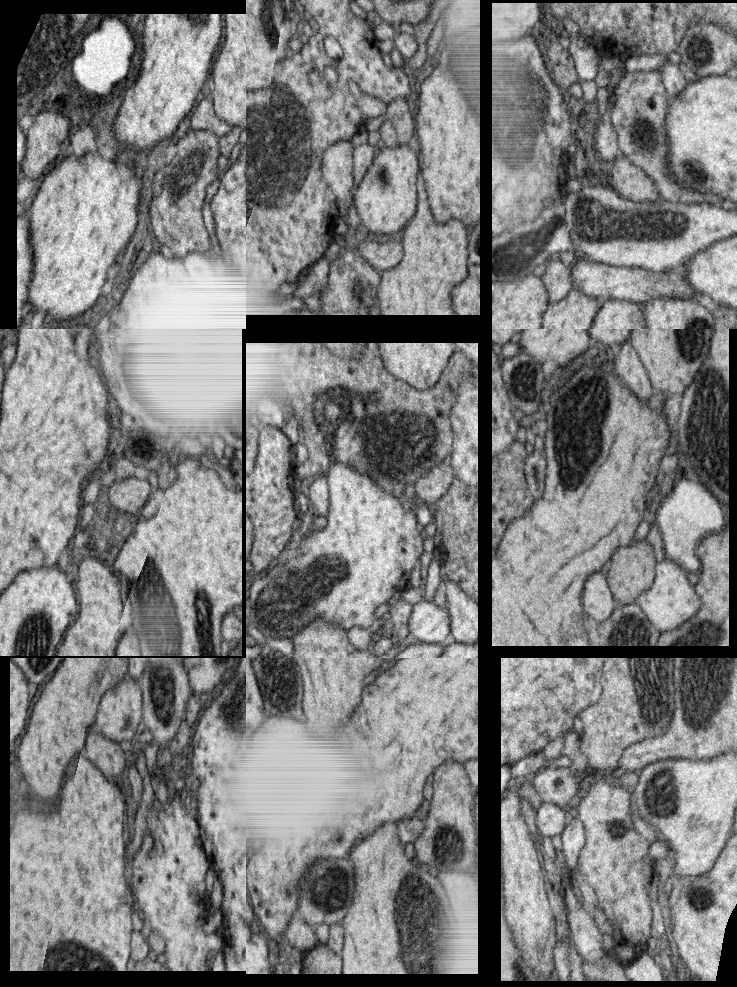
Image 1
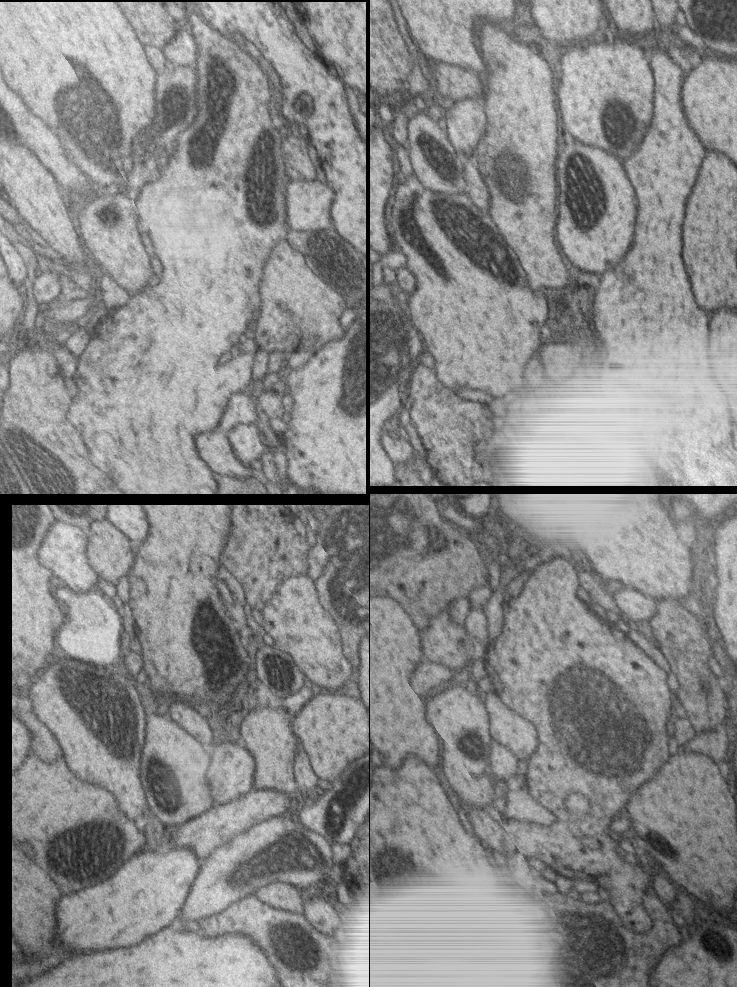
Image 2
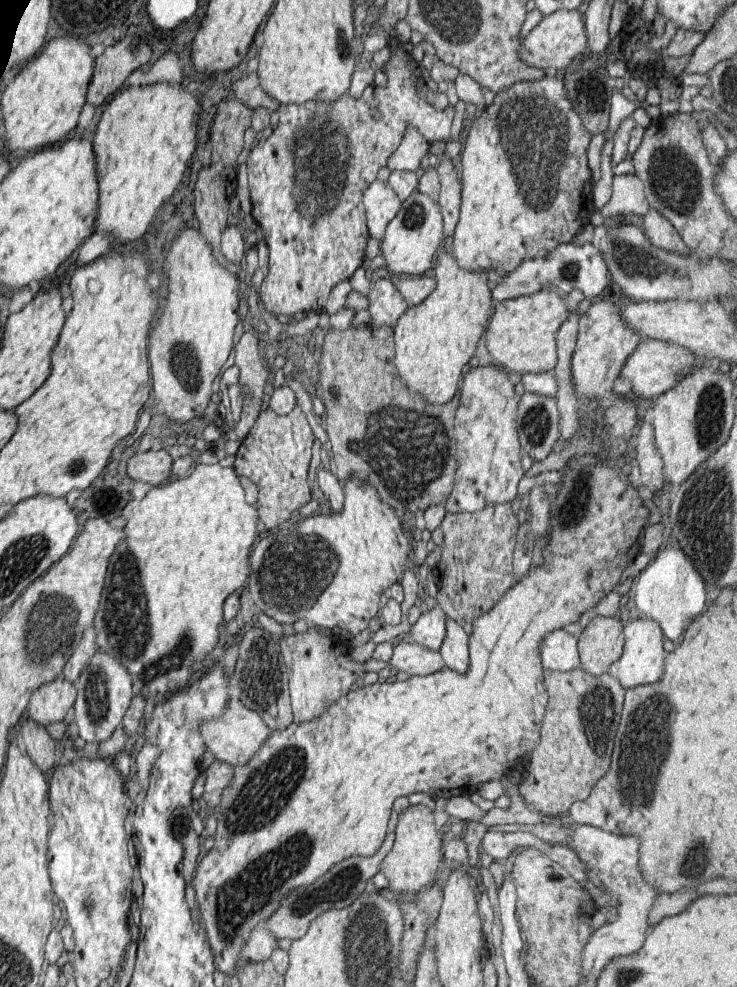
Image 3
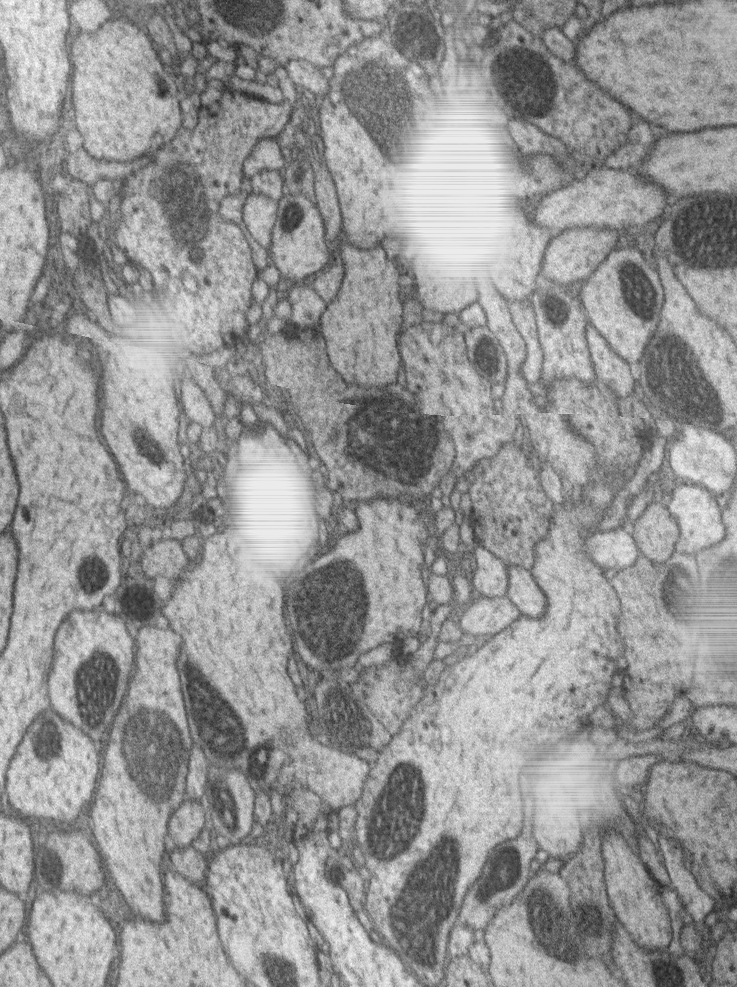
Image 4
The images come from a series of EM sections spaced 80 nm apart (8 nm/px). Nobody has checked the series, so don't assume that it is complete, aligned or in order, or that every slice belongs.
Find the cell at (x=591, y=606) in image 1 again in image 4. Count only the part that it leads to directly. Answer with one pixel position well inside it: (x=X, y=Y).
(x=616, y=550)

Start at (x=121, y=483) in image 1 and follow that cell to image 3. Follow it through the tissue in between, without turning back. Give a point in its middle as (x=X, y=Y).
(x=151, y=466)

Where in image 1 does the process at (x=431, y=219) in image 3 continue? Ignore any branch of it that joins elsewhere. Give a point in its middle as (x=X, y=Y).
(x=386, y=199)

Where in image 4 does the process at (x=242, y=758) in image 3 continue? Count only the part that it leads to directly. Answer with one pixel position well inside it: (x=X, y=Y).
(x=243, y=709)

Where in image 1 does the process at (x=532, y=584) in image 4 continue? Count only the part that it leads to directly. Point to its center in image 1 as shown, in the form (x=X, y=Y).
(x=466, y=626)

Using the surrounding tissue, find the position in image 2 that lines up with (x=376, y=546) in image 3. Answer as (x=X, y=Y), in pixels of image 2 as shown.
(x=327, y=447)

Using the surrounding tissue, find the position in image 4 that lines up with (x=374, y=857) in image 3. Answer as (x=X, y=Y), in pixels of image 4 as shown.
(x=525, y=835)

